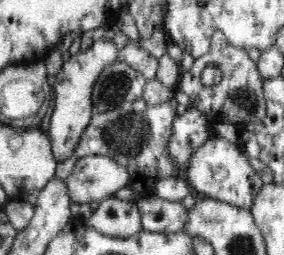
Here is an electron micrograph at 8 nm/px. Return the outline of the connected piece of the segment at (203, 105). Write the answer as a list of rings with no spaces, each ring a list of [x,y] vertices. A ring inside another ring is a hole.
[[[223,32],[213,33],[211,48],[207,54],[194,60],[193,66],[182,73],[177,87],[190,98],[190,106],[195,106],[207,115],[212,124],[233,123],[239,125],[258,121],[266,115],[266,100],[262,89],[264,80],[257,69],[257,62],[249,57],[249,51],[235,47],[227,41]],[[207,67],[218,68],[222,72],[221,80],[214,85],[203,85],[201,74]]]

